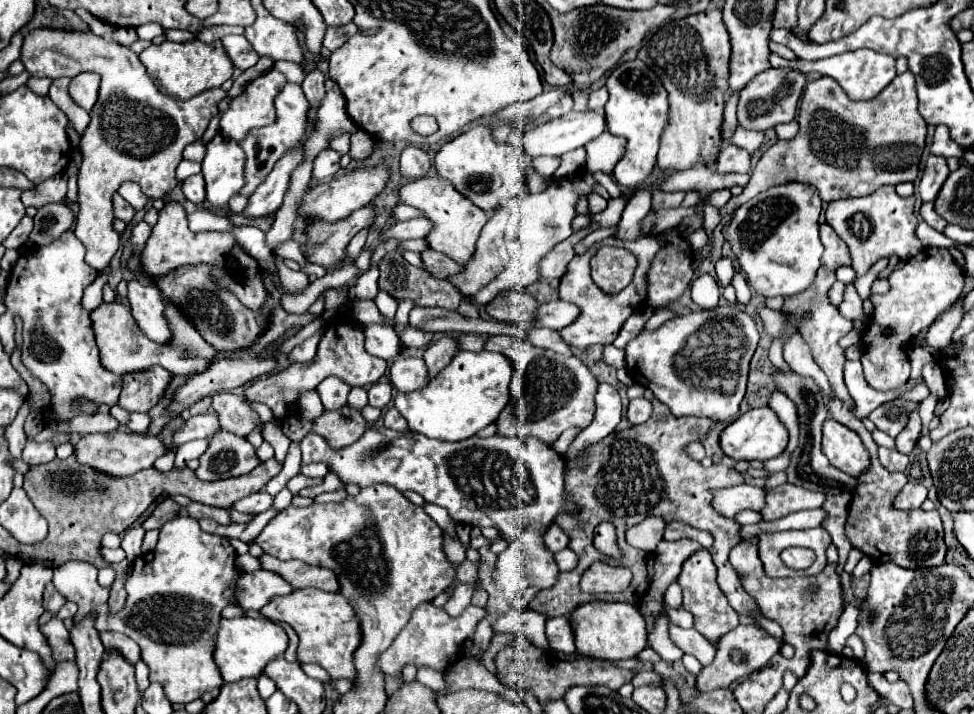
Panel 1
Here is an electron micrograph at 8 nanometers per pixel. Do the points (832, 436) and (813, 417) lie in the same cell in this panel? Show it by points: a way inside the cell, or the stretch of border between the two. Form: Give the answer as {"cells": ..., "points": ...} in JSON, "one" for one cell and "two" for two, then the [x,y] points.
{"cells":"two","points":[[830,417],[828,417],[828,420],[825,420],[822,427],[823,454],[827,456],[829,462],[835,468],[849,476],[856,477]]}

